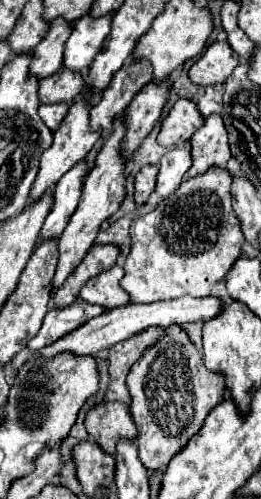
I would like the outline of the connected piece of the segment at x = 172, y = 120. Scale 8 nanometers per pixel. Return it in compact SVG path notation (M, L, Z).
M179 99L169 115L161 121L161 131L157 141L165 147L175 147L181 141L191 139L191 135L205 125L197 105L191 99Z

